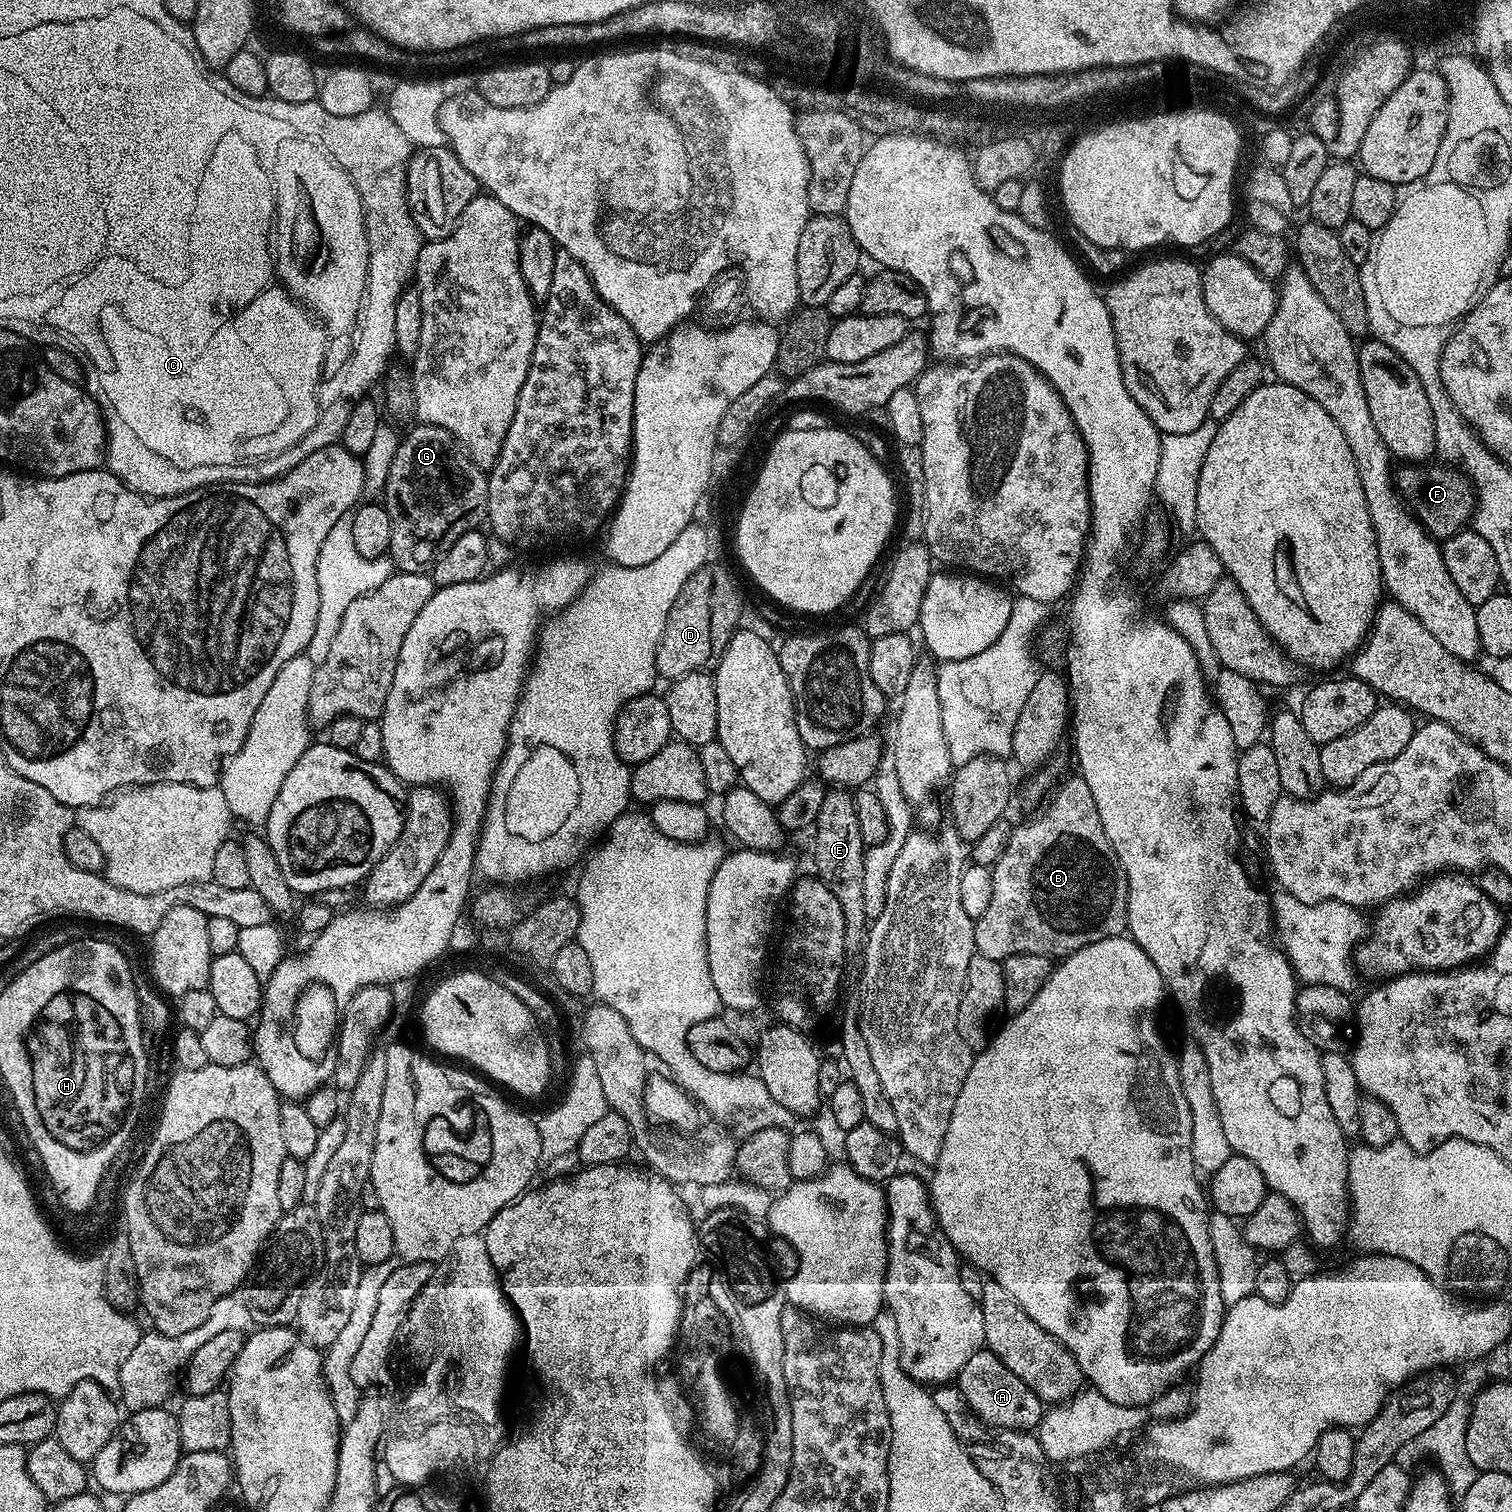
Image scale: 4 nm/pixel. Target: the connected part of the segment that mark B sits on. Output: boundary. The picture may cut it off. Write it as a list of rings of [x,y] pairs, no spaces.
[[[1078,774],[1066,777],[1057,786],[1056,793],[1054,792],[1055,788],[1043,805],[1045,808],[1028,825],[1017,823],[1013,827],[1010,842],[1006,846],[1006,850],[1002,850],[1002,858],[998,858],[998,862],[991,867],[994,890],[990,897],[990,907],[983,912],[982,918],[978,918],[974,922],[974,942],[979,955],[1001,962],[1014,954],[1042,954],[1049,958],[1063,958],[1094,942],[1102,942],[1107,936],[1125,935],[1128,926],[1128,880],[1124,877],[1124,869],[1120,866],[1114,846],[1102,830],[1102,818],[1098,818],[1098,806],[1094,806],[1094,794],[1090,794],[1090,786],[1086,786],[1086,782]]]

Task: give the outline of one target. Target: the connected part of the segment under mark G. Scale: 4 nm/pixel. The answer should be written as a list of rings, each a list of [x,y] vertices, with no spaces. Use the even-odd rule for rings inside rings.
[[[417,423],[416,428],[412,428],[408,433],[403,433],[402,439],[397,446],[397,452],[394,454],[394,460],[390,463],[389,477],[386,478],[384,490],[382,493],[382,503],[384,509],[390,514],[390,546],[388,547],[390,559],[399,571],[402,572],[422,572],[425,571],[435,561],[436,557],[452,545],[464,532],[470,532],[479,529],[485,523],[488,514],[488,477],[485,469],[480,468],[473,462],[456,443],[454,434],[450,430],[439,428],[433,424]]]

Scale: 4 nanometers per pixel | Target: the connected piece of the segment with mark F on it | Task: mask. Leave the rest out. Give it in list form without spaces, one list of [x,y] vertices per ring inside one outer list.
[[[1412,462],[1395,473],[1394,483],[1404,497],[1409,512],[1437,541],[1448,540],[1469,527],[1476,510],[1476,490],[1463,472],[1443,462]]]

